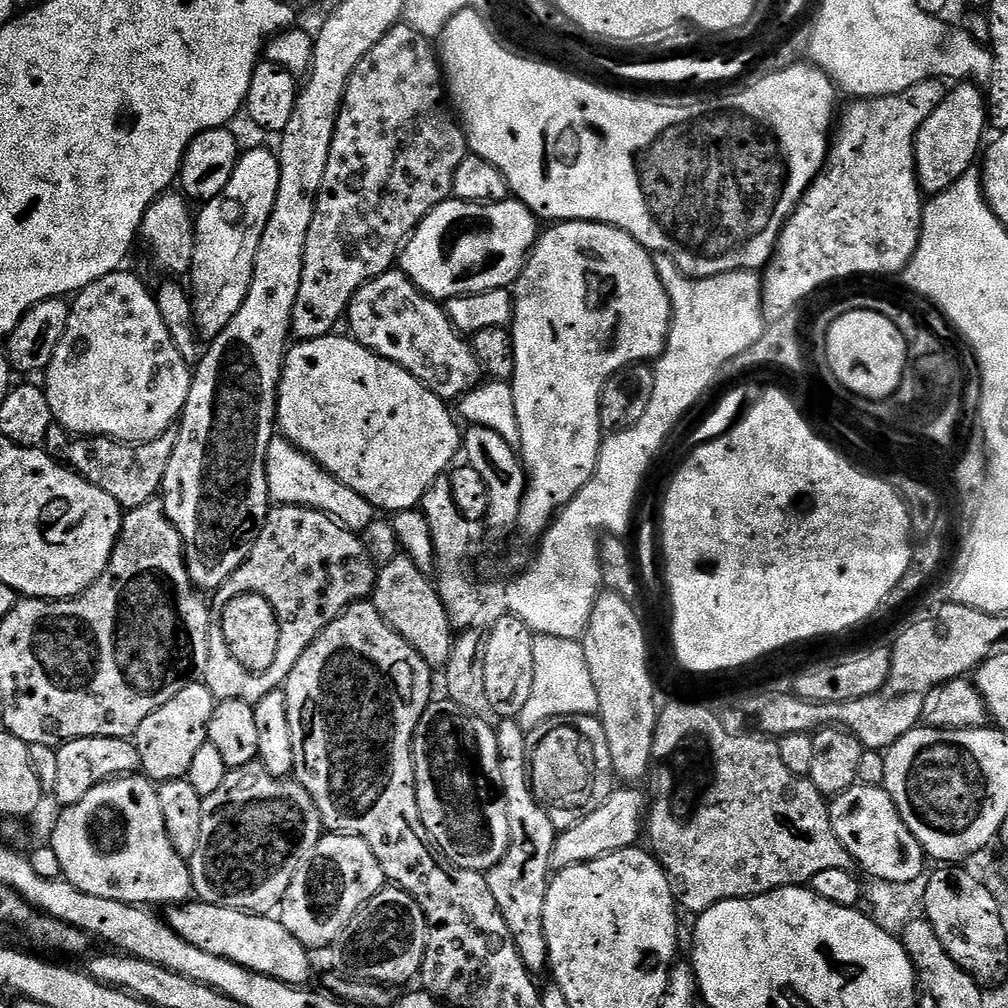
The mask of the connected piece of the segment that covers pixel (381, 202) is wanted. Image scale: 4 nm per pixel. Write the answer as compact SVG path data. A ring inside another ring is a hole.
M407 22L395 24L384 35L382 42L378 42L378 46L373 46L370 54L366 54L366 58L362 58L358 66L354 66L354 74L350 74L350 82L344 91L338 122L334 130L334 142L330 146L330 158L326 162L326 175L322 178L322 186L318 190L318 198L314 206L314 218L310 221L310 231L306 234L306 250L302 258L302 286L298 286L298 302L294 302L292 311L292 336L297 341L333 335L335 328L332 327L339 320L341 323L345 319L354 294L358 294L358 290L376 276L393 271L408 237L416 231L422 218L426 218L426 214L430 214L434 206L446 202L452 196L454 174L458 166L462 166L462 162L470 154L468 137L465 136L463 127L446 103L446 81L442 64L433 45L431 48L428 44L431 44L429 37L418 34L418 30L411 28Z

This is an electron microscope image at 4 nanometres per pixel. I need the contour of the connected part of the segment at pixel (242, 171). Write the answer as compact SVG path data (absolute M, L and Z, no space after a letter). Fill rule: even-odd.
M252 148L239 153L236 169L233 170L230 180L214 199L207 201L204 208L199 209L195 217L196 245L194 258L190 269L192 276L191 291L194 293L196 305L196 326L201 337L216 336L238 314L246 294L250 290L250 282L254 274L254 254L258 254L258 242L262 242L262 230L266 230L266 222L274 210L274 198L278 198L278 178L280 177L280 158L275 151L268 148Z

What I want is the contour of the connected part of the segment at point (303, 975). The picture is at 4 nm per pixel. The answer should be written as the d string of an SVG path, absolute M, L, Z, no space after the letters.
M185 902L169 907L166 919L179 936L186 938L186 942L190 942L190 946L198 946L198 950L206 954L233 960L238 966L249 968L251 972L260 972L264 976L281 980L287 984L304 986L309 983L308 975L312 972L312 960L308 957L311 956L309 949L305 948L302 942L298 942L298 938L294 938L294 934L290 934L290 930L286 930L286 926L282 926L279 919L271 915L243 912L203 902Z

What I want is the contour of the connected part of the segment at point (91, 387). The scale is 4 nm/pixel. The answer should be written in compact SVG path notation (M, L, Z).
M128 271L106 274L106 278L98 278L98 282L75 293L68 309L66 334L62 334L62 342L58 342L58 350L54 350L54 358L43 373L42 387L50 402L53 421L72 432L70 434L109 436L126 444L145 444L179 421L194 372L182 354L178 354L178 346L174 346L166 322L162 322L162 310L158 310L153 289L148 289Z

